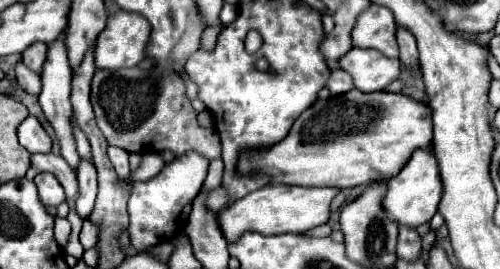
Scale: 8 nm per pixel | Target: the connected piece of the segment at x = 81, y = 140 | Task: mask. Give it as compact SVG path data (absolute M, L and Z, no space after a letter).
M73 124L73 128L75 128L75 136L77 136L77 152L79 152L79 156L81 156L83 160L91 160L91 162L93 162L91 144L89 144L87 136L77 128L77 124Z

